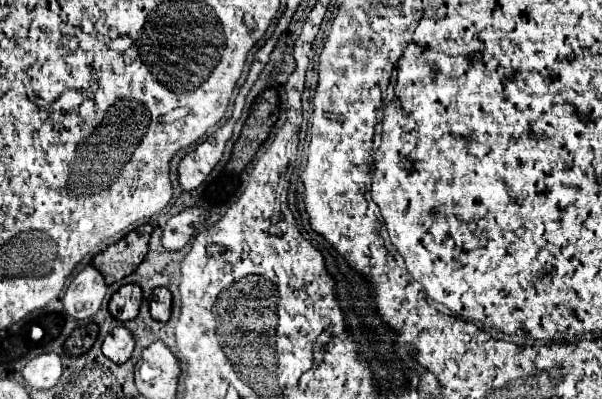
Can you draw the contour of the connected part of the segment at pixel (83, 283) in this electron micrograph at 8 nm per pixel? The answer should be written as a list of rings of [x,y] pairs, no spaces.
[[[86,265],[68,285],[64,295],[64,309],[76,321],[90,319],[100,309],[104,295],[106,295],[104,277],[92,265]]]

